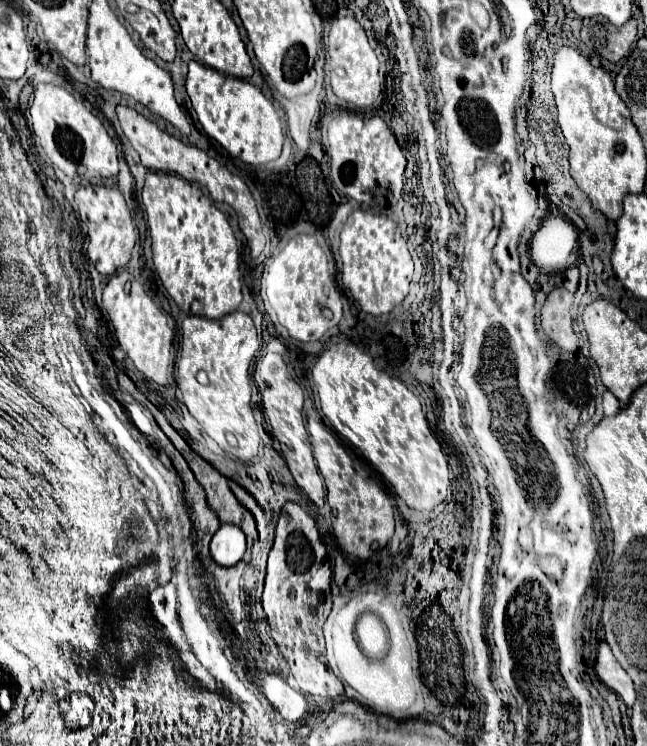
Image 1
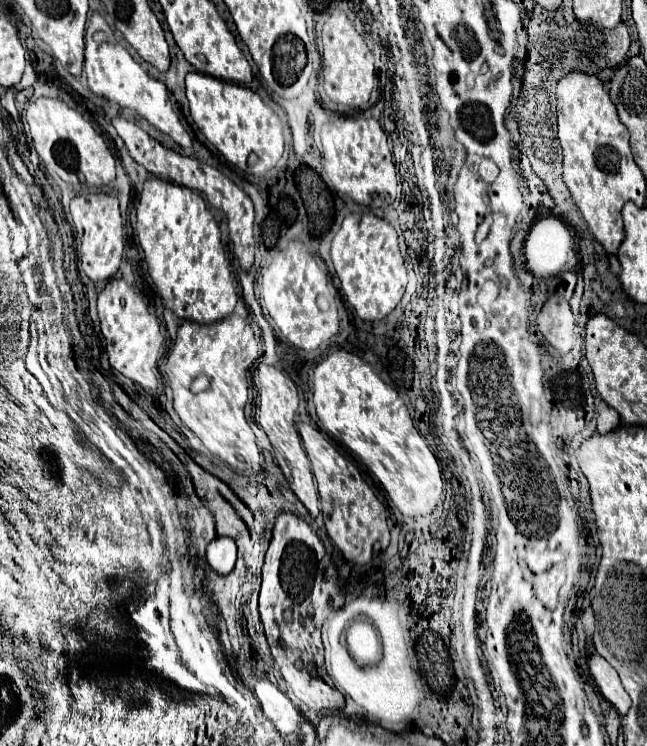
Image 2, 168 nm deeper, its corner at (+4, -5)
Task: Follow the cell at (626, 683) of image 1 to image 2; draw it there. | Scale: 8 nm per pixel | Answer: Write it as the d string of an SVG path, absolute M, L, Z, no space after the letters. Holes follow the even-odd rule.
M595 653L589 659L589 671L591 671L601 695L619 711L619 715L625 715L631 707L631 699L627 697L627 691L623 689L621 679L615 673L615 669L601 655Z

